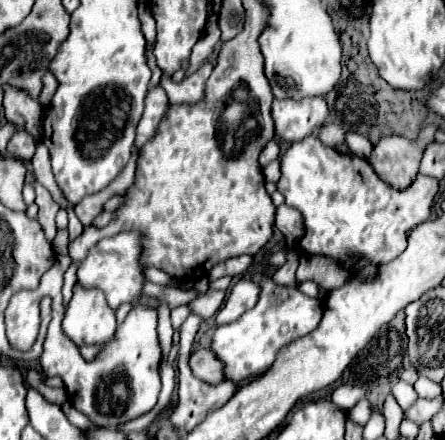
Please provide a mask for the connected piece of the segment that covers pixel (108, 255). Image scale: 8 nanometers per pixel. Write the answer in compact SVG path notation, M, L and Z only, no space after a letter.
M124 231L98 241L88 251L88 257L80 263L78 281L82 281L86 287L100 287L106 293L106 301L112 309L118 309L122 303L134 303L138 297L142 297L142 287L146 281L146 265L140 263L142 239L144 237L140 231Z

